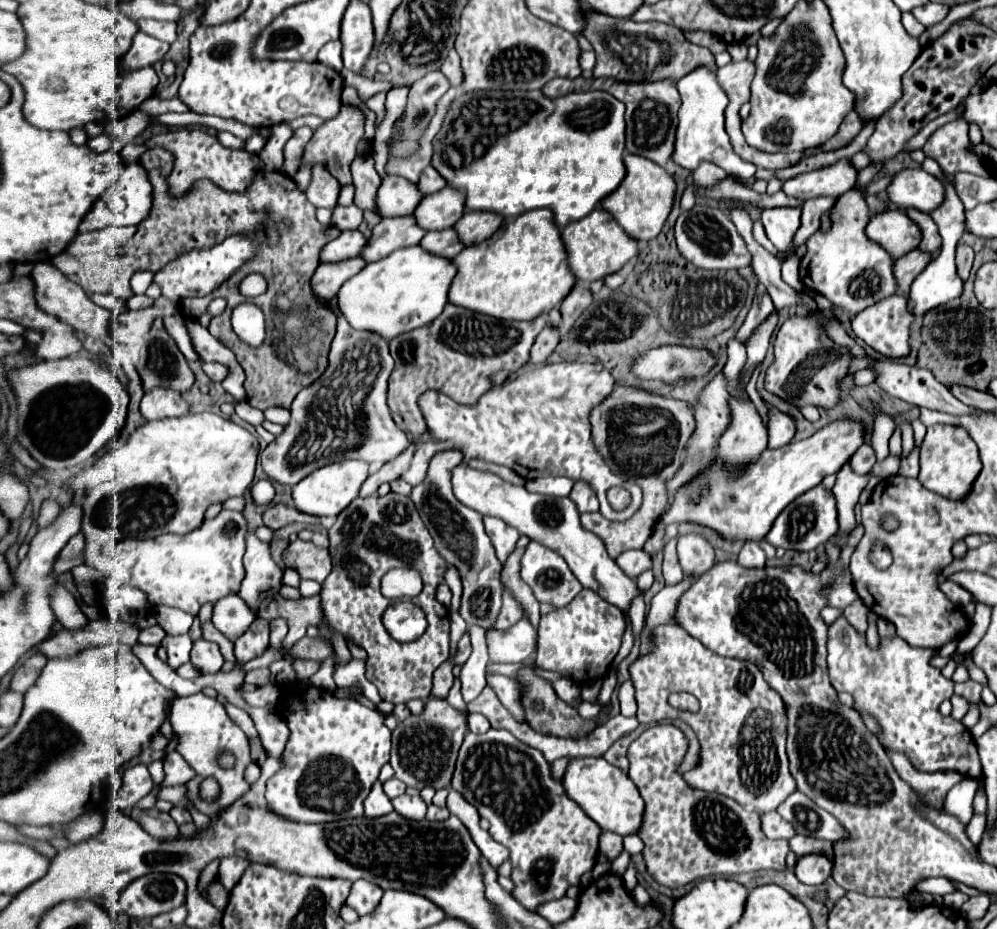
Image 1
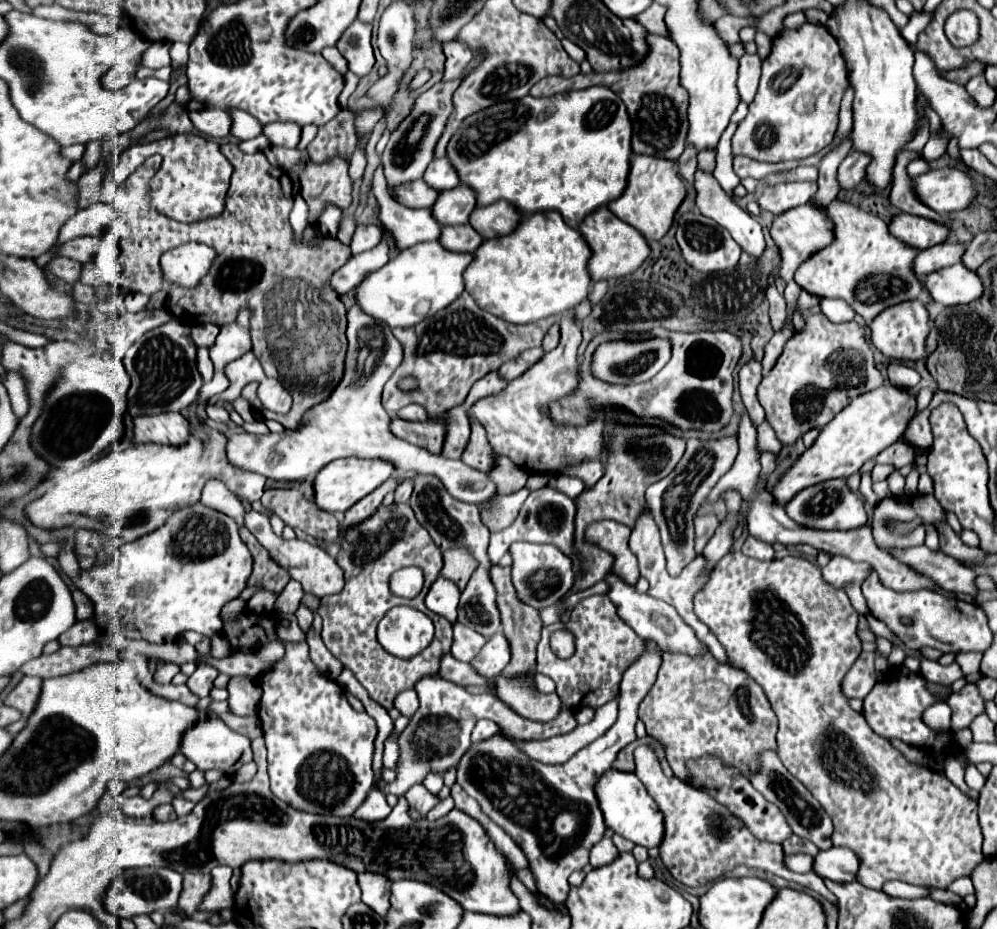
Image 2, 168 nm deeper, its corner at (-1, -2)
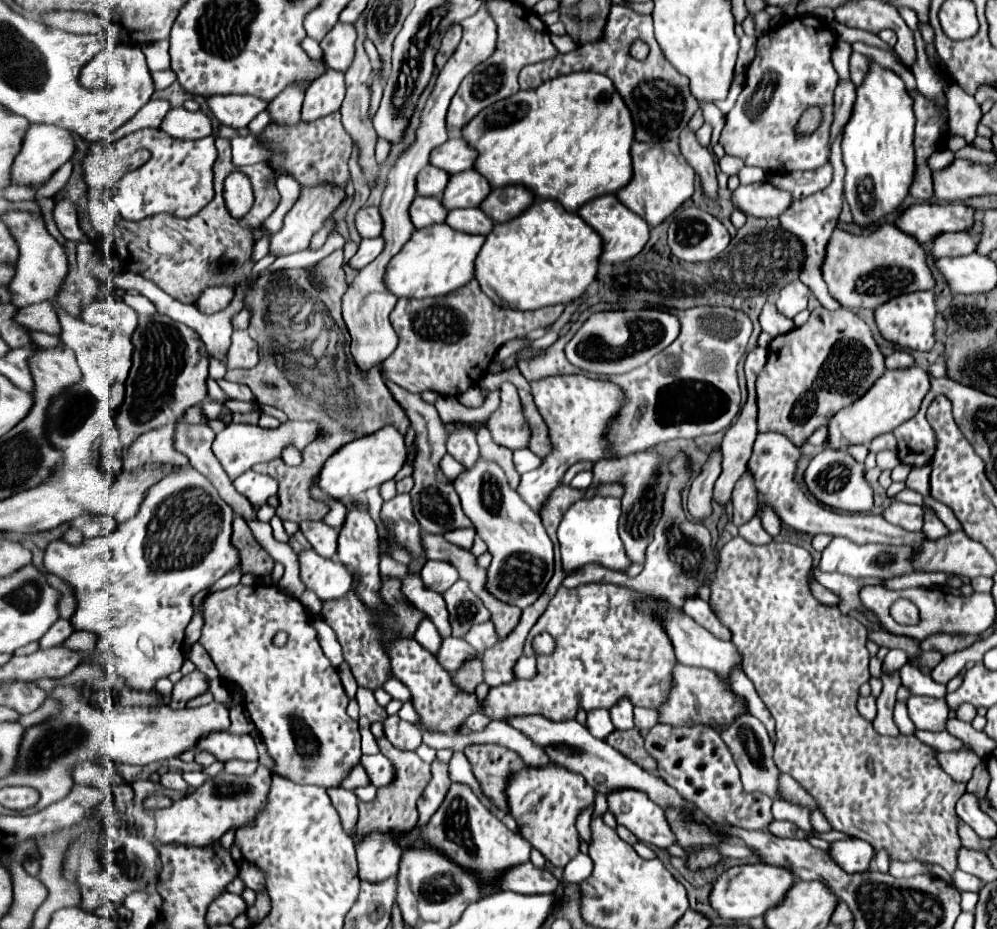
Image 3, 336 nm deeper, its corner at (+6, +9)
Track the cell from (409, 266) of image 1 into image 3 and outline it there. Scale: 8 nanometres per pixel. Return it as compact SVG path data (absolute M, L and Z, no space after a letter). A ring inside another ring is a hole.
M430 225L416 229L402 251L390 261L386 271L386 285L396 297L436 297L446 295L470 279L474 279L474 259L484 245L484 235L470 235L450 229L450 225Z

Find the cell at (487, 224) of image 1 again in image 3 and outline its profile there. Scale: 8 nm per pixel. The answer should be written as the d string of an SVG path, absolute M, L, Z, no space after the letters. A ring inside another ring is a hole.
M508 185L508 187L496 187L480 207L488 213L488 217L502 223L518 217L522 211L526 211L532 205L534 199L536 197L528 187Z

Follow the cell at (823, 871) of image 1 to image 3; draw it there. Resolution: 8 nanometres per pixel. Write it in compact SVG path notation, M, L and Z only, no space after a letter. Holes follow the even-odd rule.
M850 837L844 841L832 843L830 855L846 873L862 873L870 869L874 849L870 847L870 843Z

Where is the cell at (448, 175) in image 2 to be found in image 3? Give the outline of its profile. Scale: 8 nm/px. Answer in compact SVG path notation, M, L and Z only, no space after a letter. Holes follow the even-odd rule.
M450 137L446 143L436 147L430 155L430 163L450 175L472 169L476 159L478 159L478 151L470 147L462 137Z

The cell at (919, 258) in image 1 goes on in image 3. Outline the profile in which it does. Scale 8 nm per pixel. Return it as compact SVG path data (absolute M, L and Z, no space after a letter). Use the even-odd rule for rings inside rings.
M962 231L962 233L944 233L932 243L932 253L934 257L960 257L960 255L970 255L978 247L978 241Z

